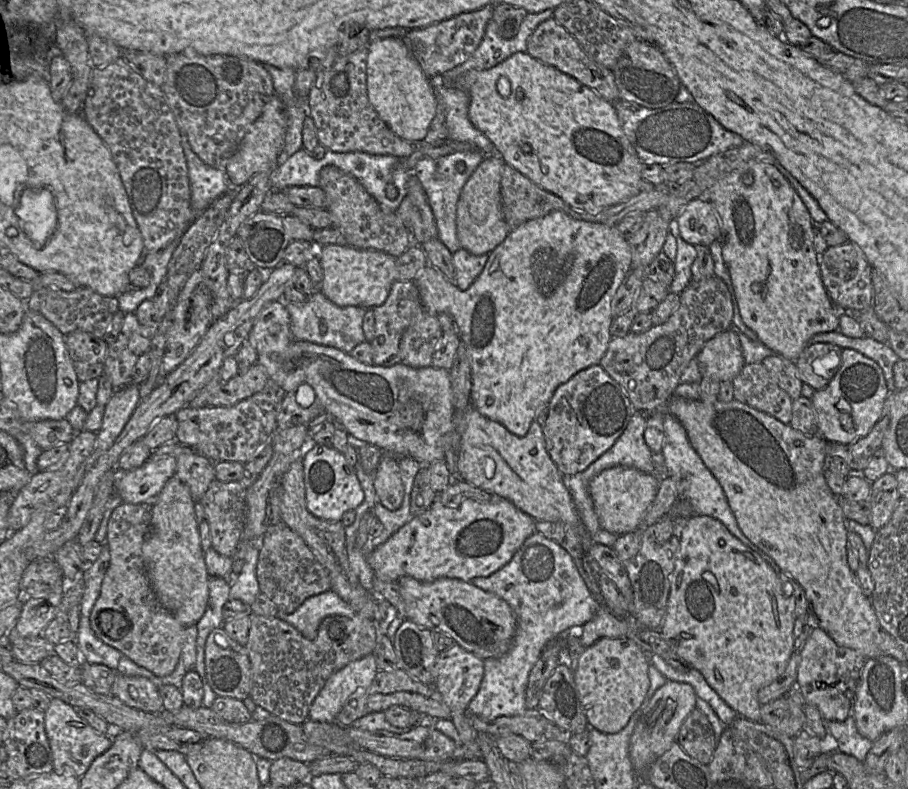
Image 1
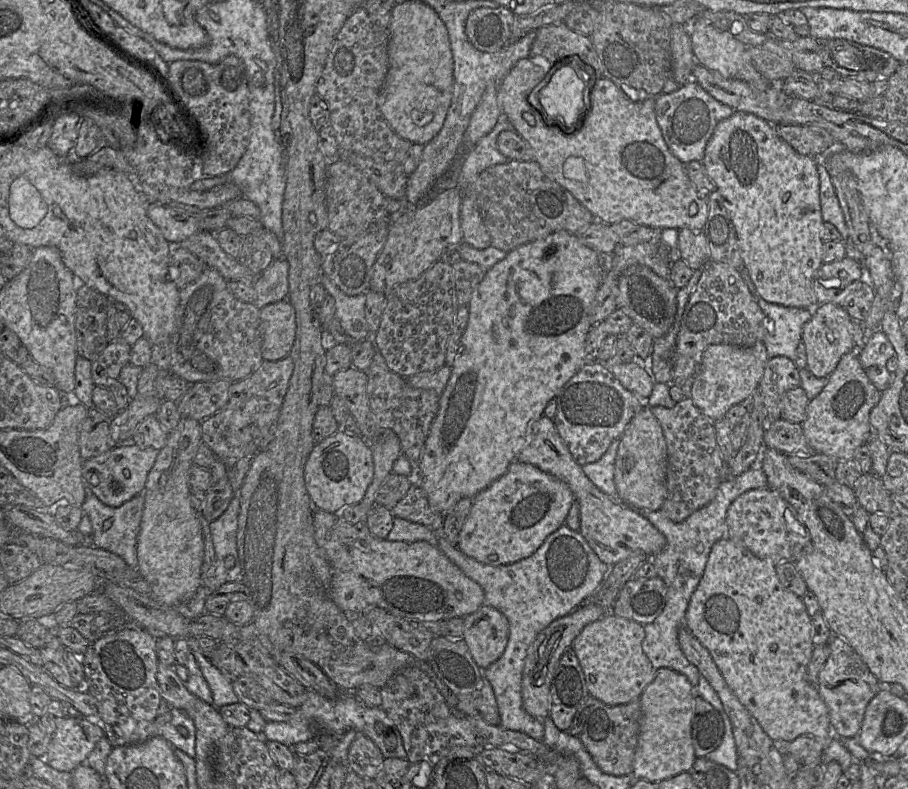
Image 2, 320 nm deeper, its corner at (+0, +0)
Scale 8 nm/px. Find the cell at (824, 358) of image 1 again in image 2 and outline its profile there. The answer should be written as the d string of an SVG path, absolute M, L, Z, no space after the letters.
M834 303L820 304L813 309L811 319L802 329L802 342L806 350L806 367L814 376L828 378L842 356L854 349L853 321L844 307Z

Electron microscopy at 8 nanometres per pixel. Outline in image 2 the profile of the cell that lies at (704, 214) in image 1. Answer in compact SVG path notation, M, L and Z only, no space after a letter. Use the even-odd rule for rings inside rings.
M529 56L527 58L520 59L501 81L497 94L497 101L502 111L502 115L504 115L511 123L512 129L517 132L533 149L534 161L540 166L542 171L549 178L568 190L572 194L572 196L576 200L578 200L587 210L589 210L600 222L612 225L622 220L629 220L636 224L660 229L674 228L680 230L682 228L689 228L693 231L702 231L708 217L710 192L707 189L698 190L693 185L685 171L685 165L669 150L656 119L656 97L649 97L648 99L643 101L633 102L621 90L618 84L604 77L599 78L592 92L592 107L583 129L576 135L565 136L557 129L547 125L546 118L543 118L541 113L528 101L528 97L533 89L544 79L544 77L547 73L549 73L552 67L553 65L545 57ZM692 203L695 203L698 209L697 213L694 216L689 215L689 207Z

